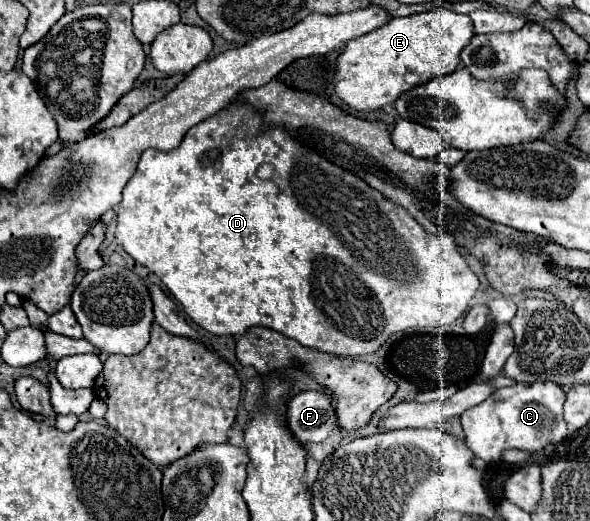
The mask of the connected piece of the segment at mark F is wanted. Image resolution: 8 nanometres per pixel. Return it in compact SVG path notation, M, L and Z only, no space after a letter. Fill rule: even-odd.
M305 390L287 402L285 424L301 444L327 440L335 422L335 408L323 392Z

